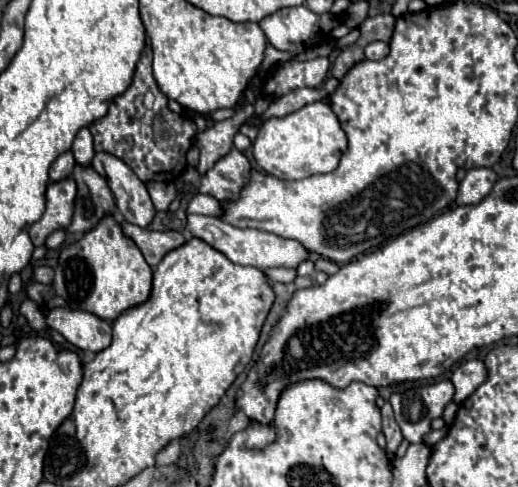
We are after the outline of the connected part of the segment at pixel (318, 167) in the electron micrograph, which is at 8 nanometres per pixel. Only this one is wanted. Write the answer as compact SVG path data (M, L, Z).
M309 103L283 119L269 119L259 127L253 143L257 165L277 179L305 179L311 175L331 173L337 169L341 155L347 151L347 135L339 125L333 109L323 103Z

